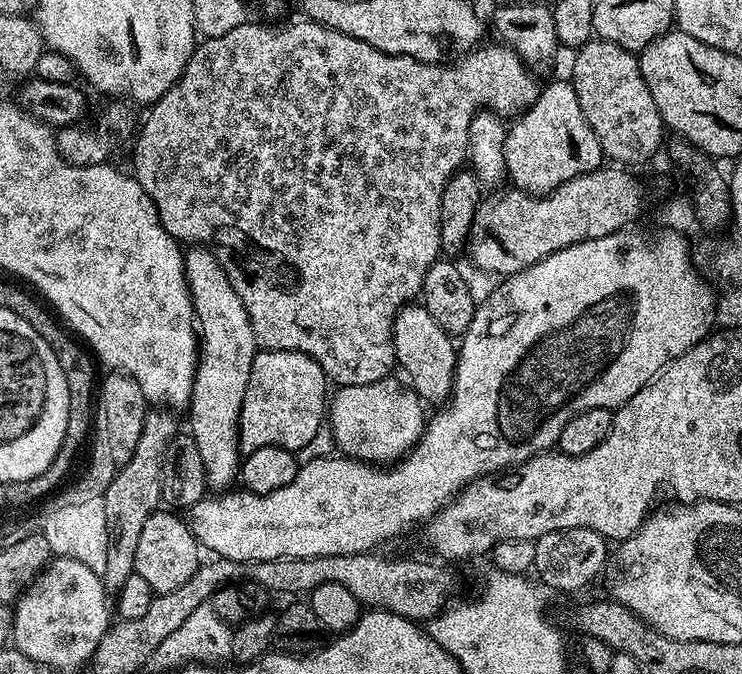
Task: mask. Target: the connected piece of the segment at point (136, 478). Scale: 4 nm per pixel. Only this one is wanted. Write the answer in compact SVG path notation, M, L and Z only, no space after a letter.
M152 408L144 416L138 445L130 459L121 465L101 500L106 515L106 565L101 572L104 591L110 596L120 592L123 583L135 573L134 555L145 519L161 505L161 468L169 442L178 434L175 416L169 409Z

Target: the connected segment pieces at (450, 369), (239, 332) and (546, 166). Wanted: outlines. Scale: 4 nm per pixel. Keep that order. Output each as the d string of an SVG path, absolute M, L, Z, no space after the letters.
M413 302L405 304L404 309L396 315L392 341L397 365L401 369L404 367L404 372L408 375L407 383L419 394L421 401L429 405L443 405L452 394L452 383L456 373L458 348L453 337L449 336L446 330L442 330L442 326L434 322L434 318L430 318L424 307Z
M203 246L189 247L184 252L184 273L188 279L188 293L192 296L192 315L198 333L196 377L192 387L192 398L188 401L186 409L187 431L198 446L198 454L202 454L202 466L206 470L208 488L224 490L231 485L228 484L231 480L237 479L240 470L240 411L242 398L246 398L246 382L250 382L250 366L254 366L258 345L254 338L254 330L250 326L250 318L246 314L246 306L242 306L242 298L238 298L230 278L226 278L226 270L222 270L218 258L211 250Z
M571 83L547 84L540 97L511 121L506 138L506 176L519 191L544 196L560 189L570 178L578 178L601 167L605 159L590 122L578 106L578 94Z

